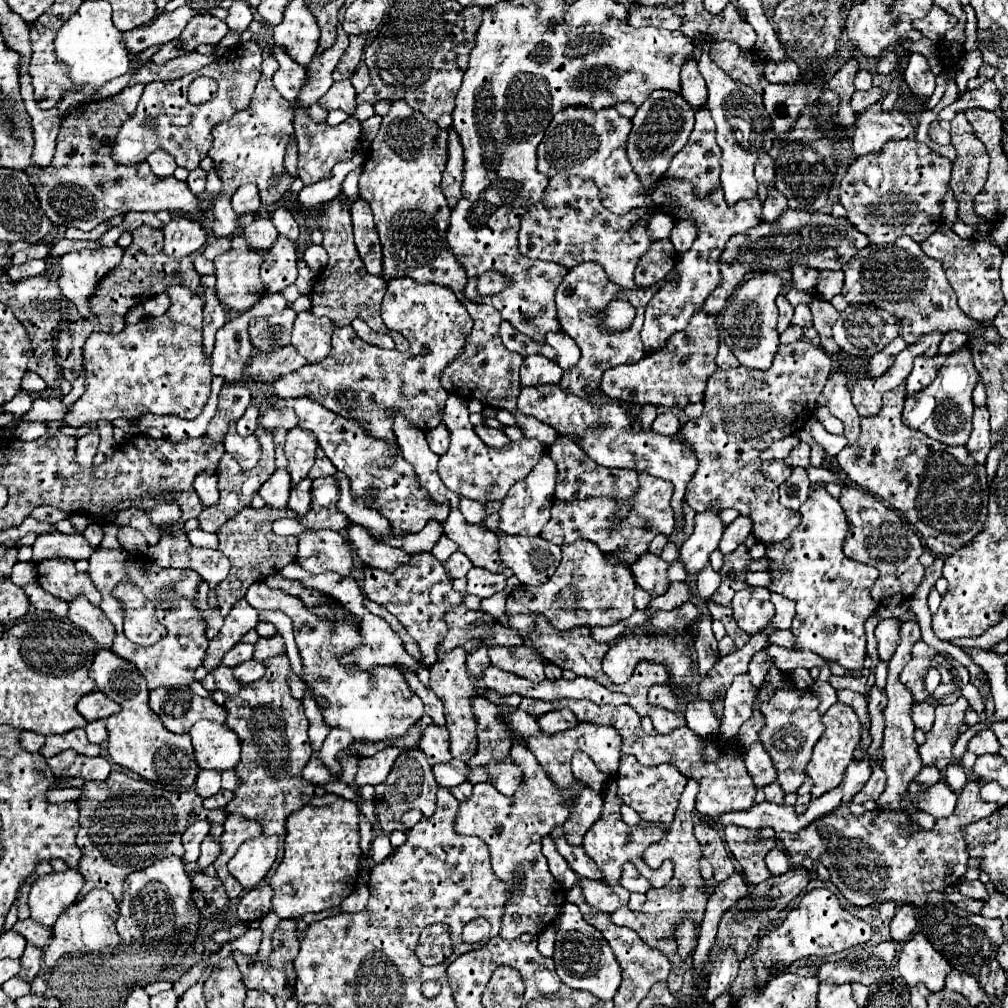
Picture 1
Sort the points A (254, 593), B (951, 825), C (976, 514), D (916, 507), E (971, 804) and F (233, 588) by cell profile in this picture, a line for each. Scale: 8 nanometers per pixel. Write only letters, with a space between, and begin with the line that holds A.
A
B E
C D
F

